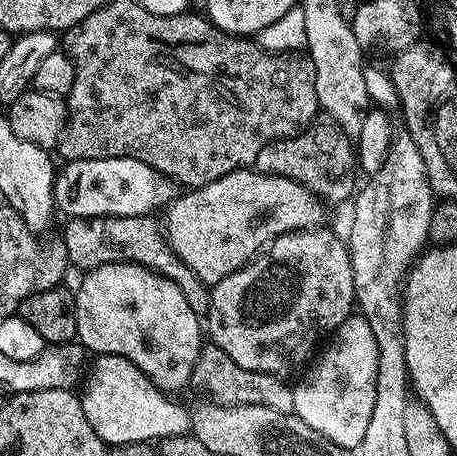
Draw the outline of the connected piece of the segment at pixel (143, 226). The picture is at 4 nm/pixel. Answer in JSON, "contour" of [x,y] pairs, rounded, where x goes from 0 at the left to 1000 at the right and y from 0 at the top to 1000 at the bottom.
{"contour":[[[219,471],[206,480],[153,480],[144,509],[131,515],[144,535],[144,564],[155,579],[179,586],[182,596],[201,592],[230,577],[256,577],[260,570],[309,577],[330,586],[376,614],[403,643],[403,660],[420,669],[420,686],[449,693],[460,680],[460,629],[438,616],[438,607],[403,577],[392,559],[359,531],[359,498],[344,489],[337,471],[271,476],[263,471]]]}

